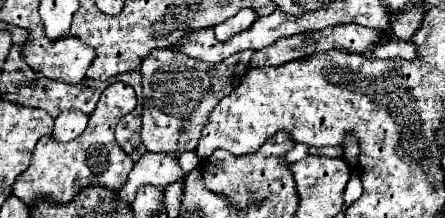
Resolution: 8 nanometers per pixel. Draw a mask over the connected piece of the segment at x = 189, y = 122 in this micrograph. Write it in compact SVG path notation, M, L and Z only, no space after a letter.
M154 50L142 62L142 88L144 88L144 106L142 106L142 144L150 152L194 152L200 140L200 132L206 126L208 114L212 108L230 94L244 78L252 54L236 52L234 56L218 62L206 64L194 60L178 50Z

